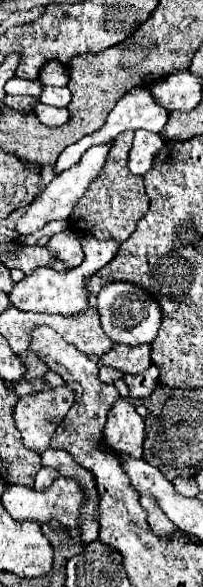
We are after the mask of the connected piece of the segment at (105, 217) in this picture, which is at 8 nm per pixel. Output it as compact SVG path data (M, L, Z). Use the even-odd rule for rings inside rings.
M125 131L115 139L101 173L93 179L91 187L85 191L85 195L79 199L79 203L71 213L69 225L73 225L73 229L89 233L99 241L113 239L119 243L129 239L129 235L135 231L137 221L149 209L149 199L145 195L143 177L131 175L131 171L127 169L127 153L131 149L131 143L133 143L133 131Z

